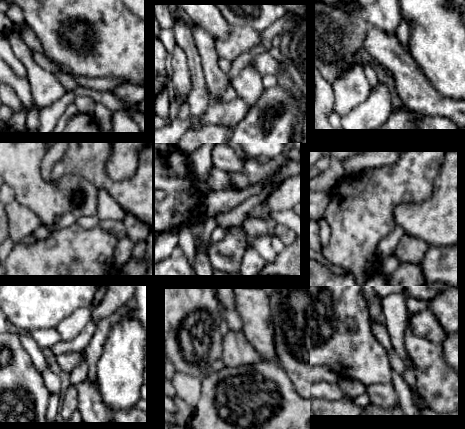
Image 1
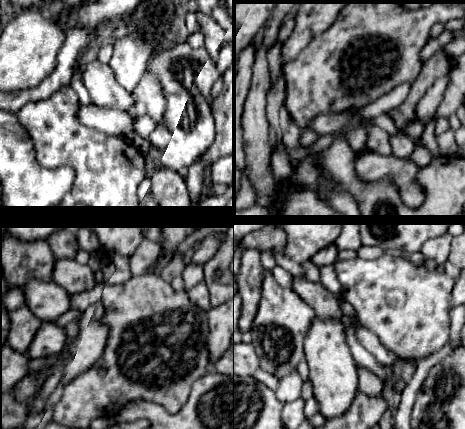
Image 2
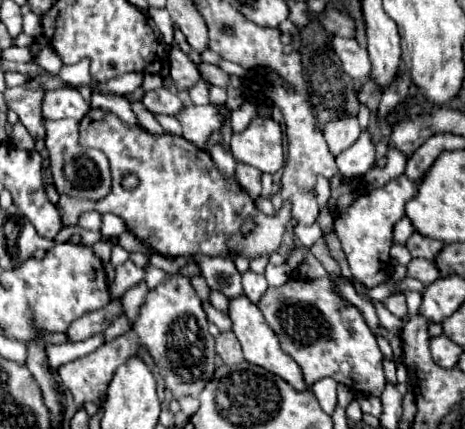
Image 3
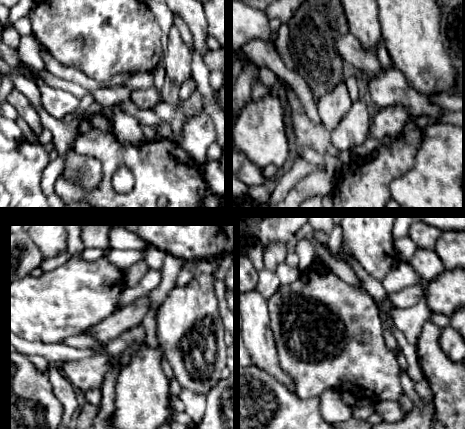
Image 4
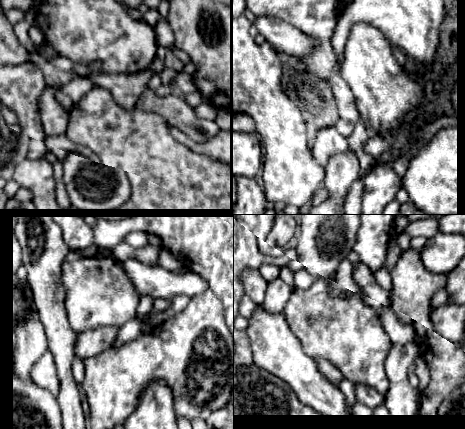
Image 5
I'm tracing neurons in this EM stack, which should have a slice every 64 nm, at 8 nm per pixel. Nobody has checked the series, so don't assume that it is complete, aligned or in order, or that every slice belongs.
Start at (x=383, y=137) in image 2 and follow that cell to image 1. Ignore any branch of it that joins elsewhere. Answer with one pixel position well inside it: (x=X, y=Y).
(x=56, y=152)

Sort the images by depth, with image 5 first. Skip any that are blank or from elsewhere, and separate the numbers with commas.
5, 3, 4, 1, 2

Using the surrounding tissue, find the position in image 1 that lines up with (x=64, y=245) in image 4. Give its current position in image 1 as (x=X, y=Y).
(x=59, y=214)

